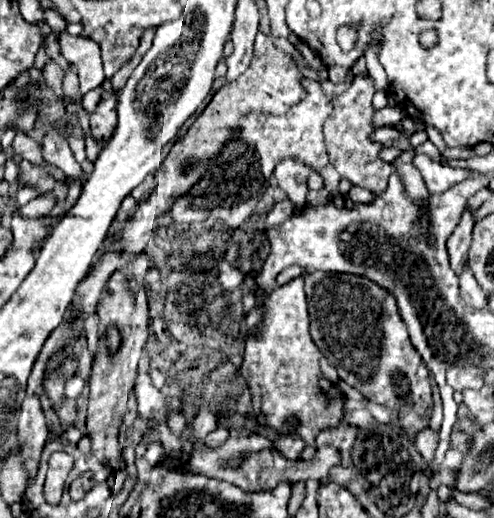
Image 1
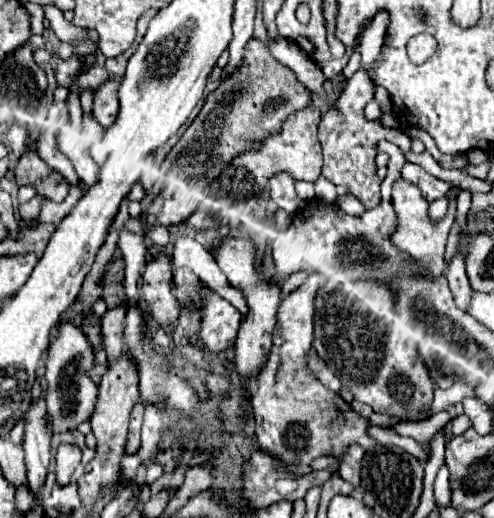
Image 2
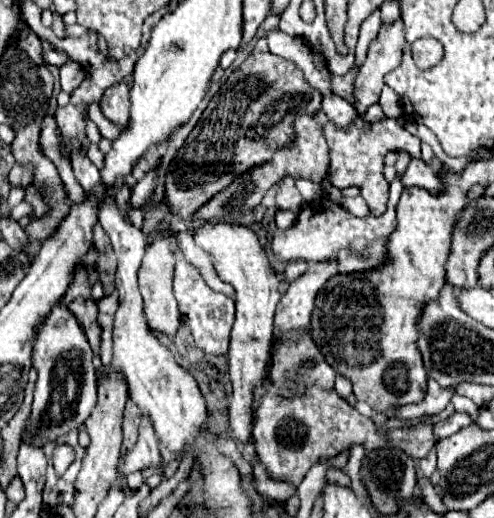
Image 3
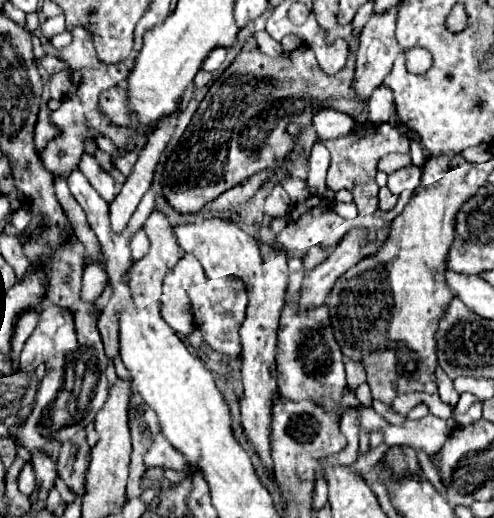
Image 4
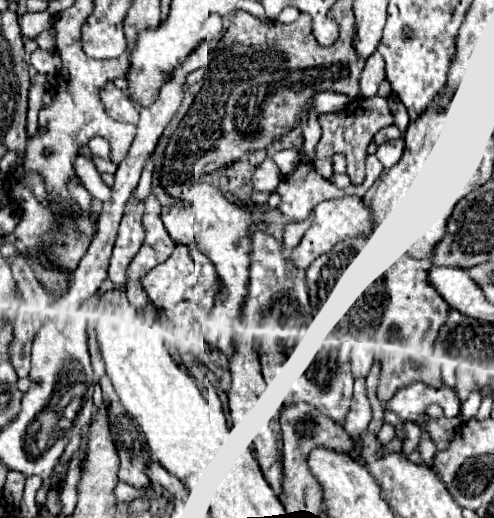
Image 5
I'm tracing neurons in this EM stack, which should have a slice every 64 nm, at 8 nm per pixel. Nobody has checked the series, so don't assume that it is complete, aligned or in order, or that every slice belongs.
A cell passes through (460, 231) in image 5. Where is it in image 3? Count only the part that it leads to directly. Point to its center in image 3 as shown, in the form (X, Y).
(480, 226)

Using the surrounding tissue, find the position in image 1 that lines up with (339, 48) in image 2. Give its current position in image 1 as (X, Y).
(346, 39)

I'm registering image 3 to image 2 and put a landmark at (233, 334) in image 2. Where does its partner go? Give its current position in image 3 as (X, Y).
(228, 331)

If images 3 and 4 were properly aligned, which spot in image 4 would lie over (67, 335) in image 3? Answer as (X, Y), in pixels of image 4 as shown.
(56, 340)

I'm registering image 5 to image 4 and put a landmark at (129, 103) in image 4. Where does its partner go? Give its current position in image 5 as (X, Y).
(119, 99)

